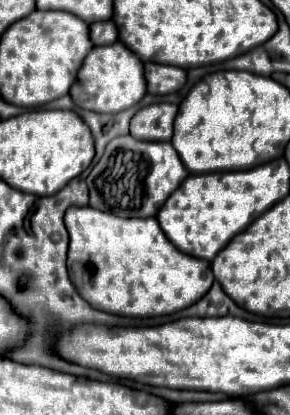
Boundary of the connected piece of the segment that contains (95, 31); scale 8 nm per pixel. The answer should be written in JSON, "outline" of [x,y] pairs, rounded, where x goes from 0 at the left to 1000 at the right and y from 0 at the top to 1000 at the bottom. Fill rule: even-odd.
{"outline":[[[386,48],[324,53],[324,58],[310,58],[310,92],[317,92],[324,111],[393,106],[407,96],[407,67]]]}

